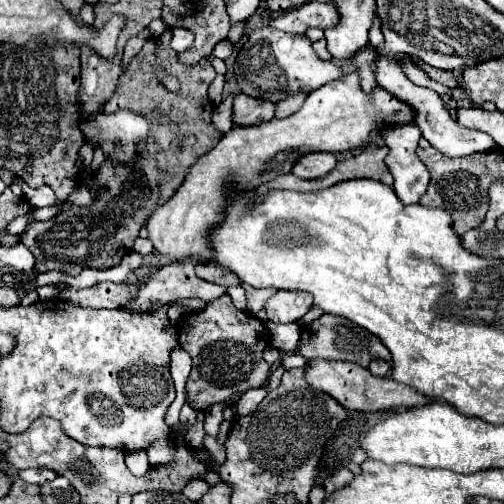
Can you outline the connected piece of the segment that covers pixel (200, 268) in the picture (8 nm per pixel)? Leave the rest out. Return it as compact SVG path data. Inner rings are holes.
M208 263L208 265L196 265L196 275L204 281L210 281L210 283L218 283L218 285L224 285L224 287L230 287L230 285L238 285L238 277L228 271L226 267L222 265L216 265L216 263Z

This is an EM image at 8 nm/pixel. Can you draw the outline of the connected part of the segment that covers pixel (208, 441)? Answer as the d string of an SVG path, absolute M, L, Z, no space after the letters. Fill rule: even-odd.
M205 434L203 445L210 452L210 456L222 465L226 460L225 448L217 443L214 437Z

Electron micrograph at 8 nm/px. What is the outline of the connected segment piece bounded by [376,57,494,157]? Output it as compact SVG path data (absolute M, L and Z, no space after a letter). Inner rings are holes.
M378 57L376 59L376 81L390 95L394 95L396 99L400 99L408 107L412 107L412 111L414 111L414 123L420 127L422 137L432 147L436 147L440 153L444 153L448 157L462 157L462 155L470 155L470 153L478 153L478 151L488 151L488 149L494 147L494 139L488 133L482 133L482 131L476 131L476 129L468 129L468 127L460 125L456 119L452 119L450 113L448 113L448 109L442 105L440 95L434 93L432 89L414 85L404 75L404 71L400 69L400 65L396 61L392 61L388 57Z

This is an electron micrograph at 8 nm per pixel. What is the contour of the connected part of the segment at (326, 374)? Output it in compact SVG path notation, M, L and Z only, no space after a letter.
M310 359L304 369L306 369L304 379L308 381L308 385L332 395L344 409L380 411L380 409L390 409L390 407L416 407L416 405L424 405L424 403L432 401L408 385L396 383L388 377L374 377L368 369L364 369L356 363L350 363L350 361Z

